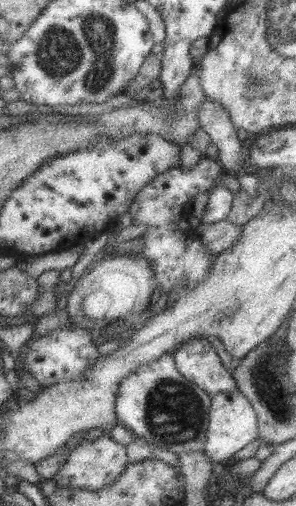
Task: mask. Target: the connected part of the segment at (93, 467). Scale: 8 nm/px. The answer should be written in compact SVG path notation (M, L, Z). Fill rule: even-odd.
M102 435L93 440L83 439L80 443L67 450L66 461L51 478L58 487L98 490L114 482L120 476L126 464L128 464L126 446L116 443L107 435Z

